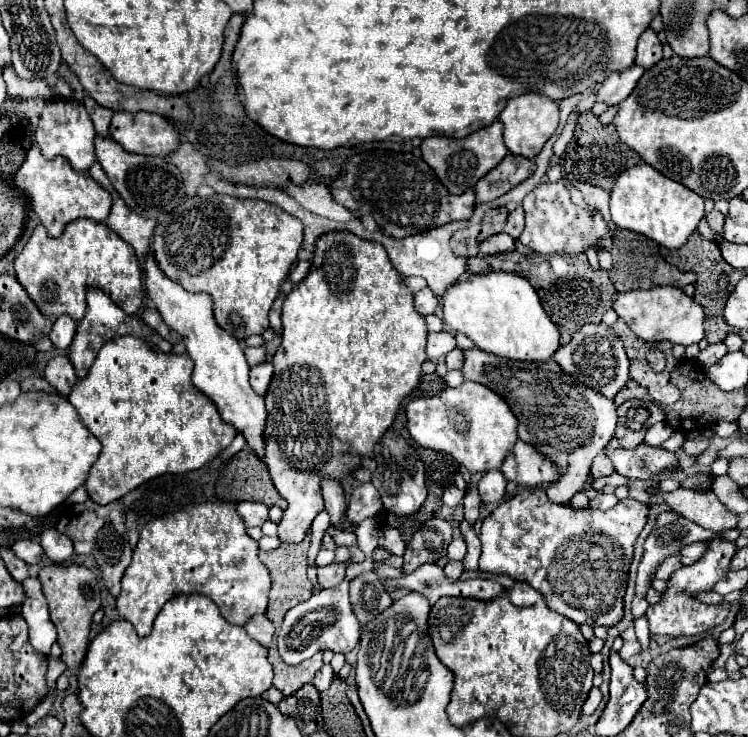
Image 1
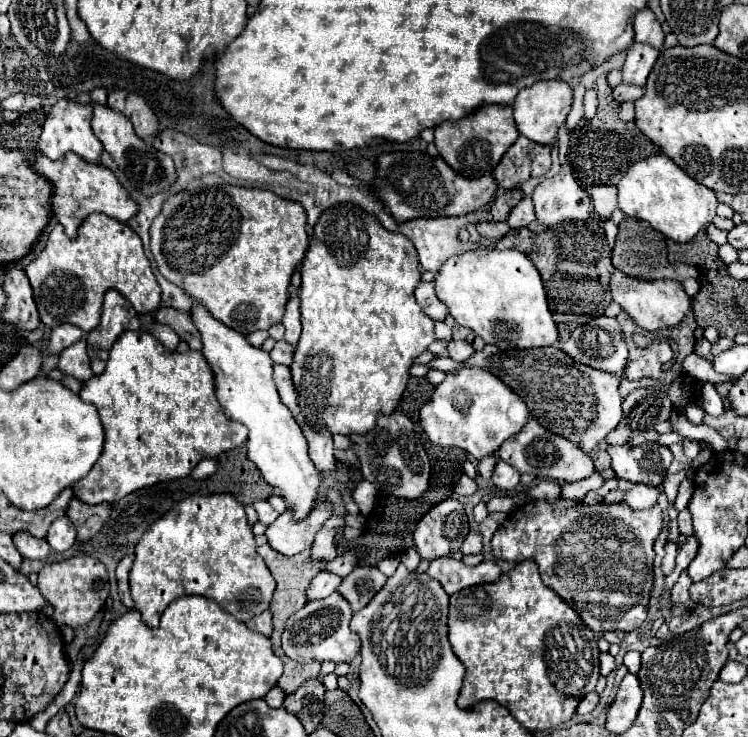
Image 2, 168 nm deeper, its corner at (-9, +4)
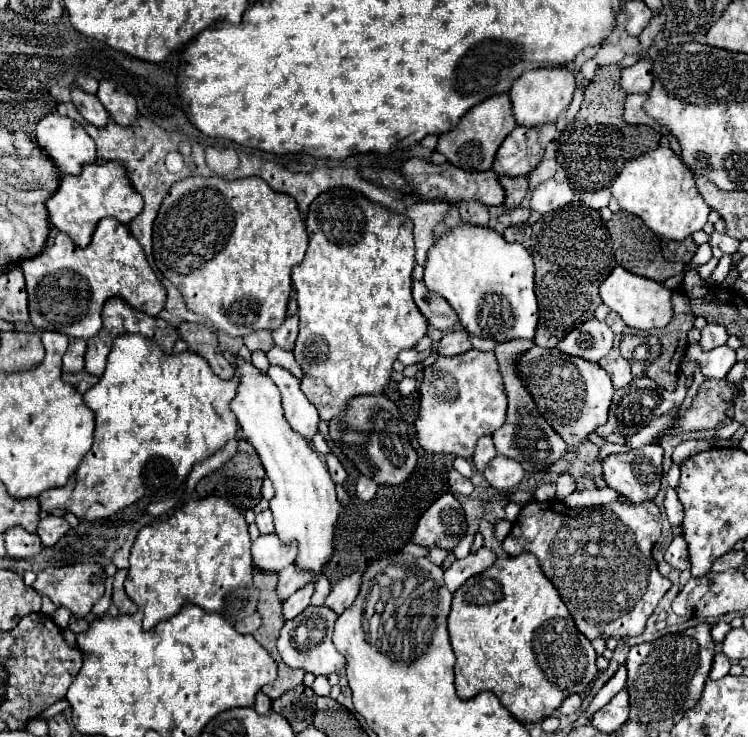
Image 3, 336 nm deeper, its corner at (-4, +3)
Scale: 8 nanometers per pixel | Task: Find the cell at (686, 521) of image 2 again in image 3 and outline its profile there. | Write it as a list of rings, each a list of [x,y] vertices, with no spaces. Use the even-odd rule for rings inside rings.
[[[668,487],[668,491],[666,491],[664,509],[666,509],[666,515],[668,515],[670,525],[672,525],[672,527],[680,527],[682,517],[684,517],[684,511],[682,511],[682,503],[678,501],[676,489],[672,489],[672,487]]]

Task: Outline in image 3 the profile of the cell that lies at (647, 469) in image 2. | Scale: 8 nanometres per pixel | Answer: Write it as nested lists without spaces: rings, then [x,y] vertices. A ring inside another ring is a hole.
[[[650,443],[642,449],[634,449],[622,455],[610,455],[602,461],[602,477],[620,497],[628,499],[634,505],[640,505],[644,501],[652,501],[660,489],[660,477],[662,477],[662,447],[658,443]]]

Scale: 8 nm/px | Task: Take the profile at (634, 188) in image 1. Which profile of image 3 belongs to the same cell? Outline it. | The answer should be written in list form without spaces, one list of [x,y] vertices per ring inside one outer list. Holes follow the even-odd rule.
[[[666,145],[628,161],[618,179],[612,183],[612,195],[618,199],[620,209],[638,215],[656,235],[676,241],[702,229],[710,213],[710,207],[704,203],[694,185],[692,171]]]

